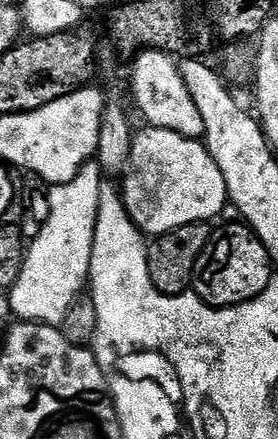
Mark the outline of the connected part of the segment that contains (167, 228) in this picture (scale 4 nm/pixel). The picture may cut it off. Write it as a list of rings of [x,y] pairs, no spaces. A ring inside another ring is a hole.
[[[145,128],[142,134],[140,131],[134,137],[129,166],[131,169],[124,175],[123,201],[129,217],[146,236],[169,234],[184,226],[209,224],[212,218],[224,212],[225,206],[227,210],[227,184],[204,141],[184,138],[179,132],[170,130]]]

